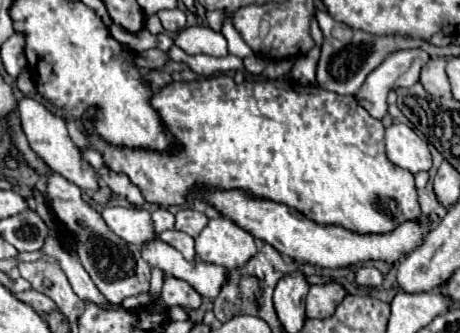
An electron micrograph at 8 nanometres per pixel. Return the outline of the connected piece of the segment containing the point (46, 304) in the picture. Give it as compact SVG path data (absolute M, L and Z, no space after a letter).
M34 289L16 293L16 297L18 297L20 301L24 301L26 305L30 305L30 307L32 307L34 311L38 311L38 313L50 313L50 311L56 309L56 303L54 303L48 295L42 295L42 293L34 291Z

